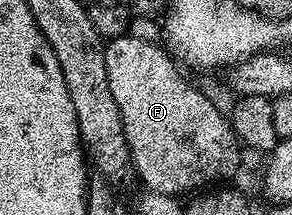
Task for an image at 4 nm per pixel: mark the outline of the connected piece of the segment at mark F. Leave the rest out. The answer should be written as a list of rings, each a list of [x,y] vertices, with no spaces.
[[[121,36],[105,45],[104,55],[106,80],[110,80],[114,104],[118,104],[122,128],[126,132],[126,144],[132,153],[132,169],[135,177],[144,181],[145,191],[173,196],[191,195],[201,188],[211,187],[211,182],[230,177],[239,168],[242,146],[225,111],[223,114],[198,87],[191,86],[180,75],[180,68],[163,45]]]

